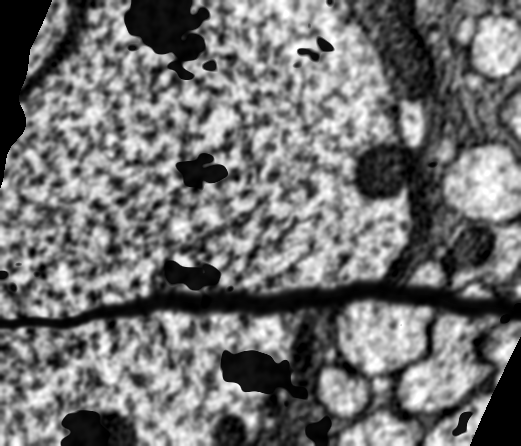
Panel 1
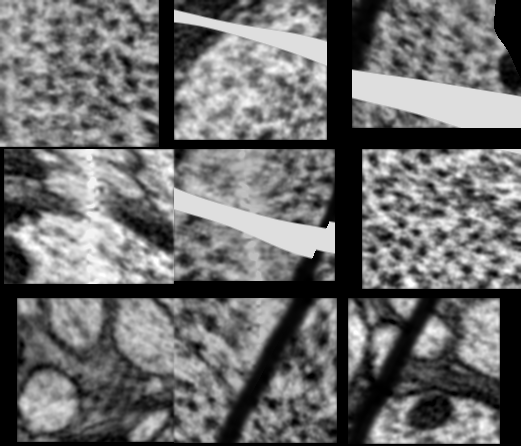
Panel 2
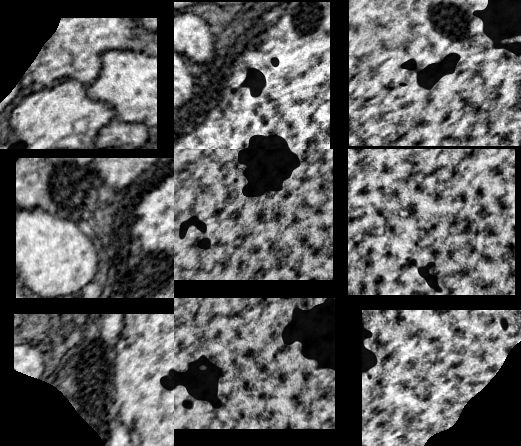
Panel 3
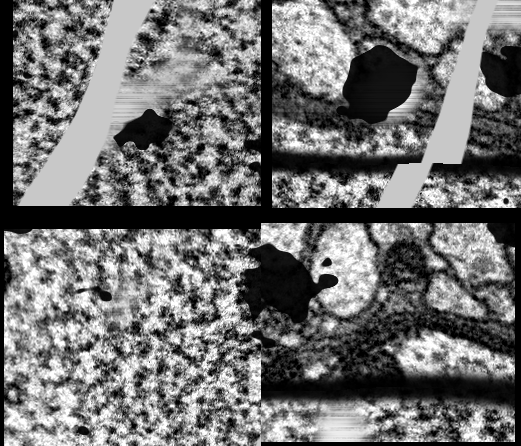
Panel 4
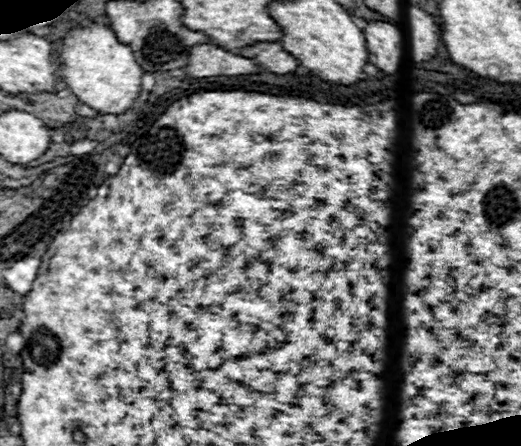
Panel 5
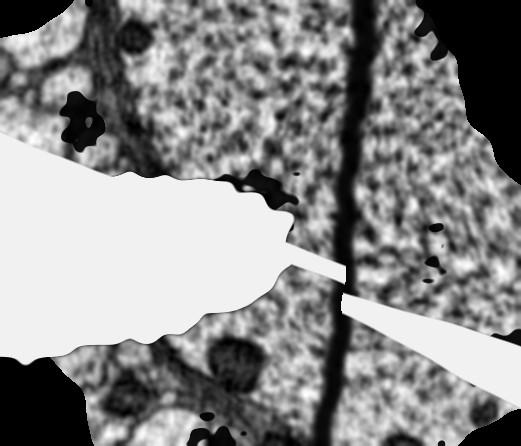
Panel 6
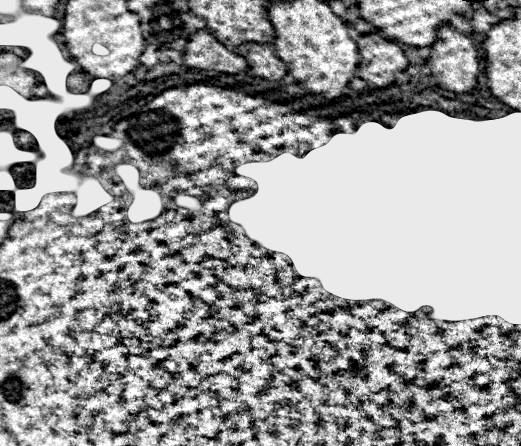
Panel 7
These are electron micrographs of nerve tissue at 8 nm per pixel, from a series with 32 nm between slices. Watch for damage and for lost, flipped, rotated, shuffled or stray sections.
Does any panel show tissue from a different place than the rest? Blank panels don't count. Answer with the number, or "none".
none

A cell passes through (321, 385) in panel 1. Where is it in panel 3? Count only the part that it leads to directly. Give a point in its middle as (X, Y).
(189, 36)

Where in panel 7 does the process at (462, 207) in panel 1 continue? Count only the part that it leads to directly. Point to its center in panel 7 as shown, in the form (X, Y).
(99, 31)

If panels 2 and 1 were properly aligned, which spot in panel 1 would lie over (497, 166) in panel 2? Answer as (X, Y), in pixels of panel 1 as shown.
(89, 390)

